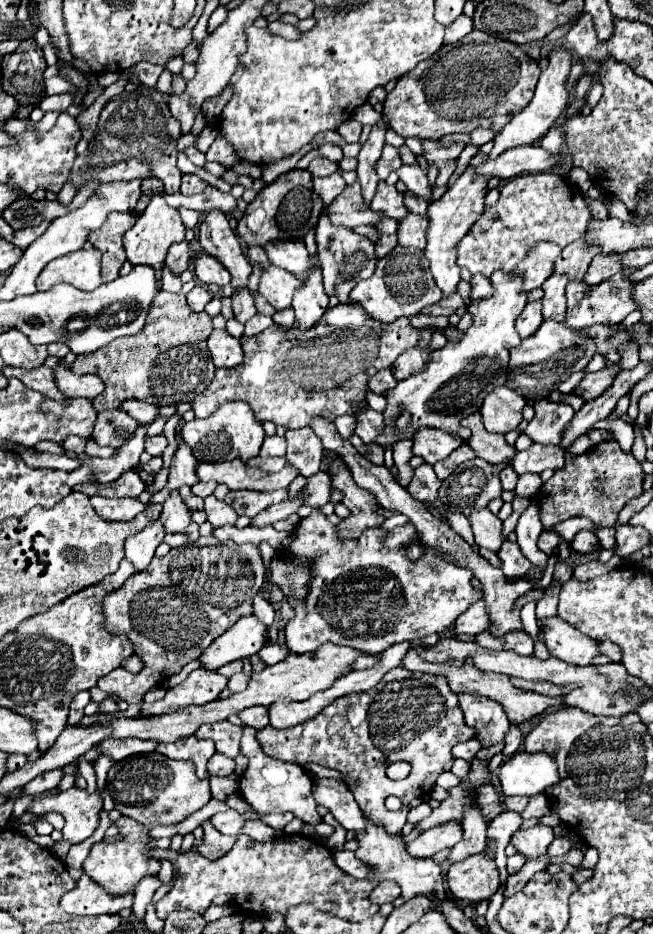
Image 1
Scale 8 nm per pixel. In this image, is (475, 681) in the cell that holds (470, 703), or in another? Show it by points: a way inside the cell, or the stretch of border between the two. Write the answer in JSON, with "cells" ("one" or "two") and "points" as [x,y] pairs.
{"cells":"two","points":[[457,693],[467,692],[468,694],[477,694],[478,696],[485,696],[490,700],[495,700],[504,708],[504,712],[508,715],[511,723]]}

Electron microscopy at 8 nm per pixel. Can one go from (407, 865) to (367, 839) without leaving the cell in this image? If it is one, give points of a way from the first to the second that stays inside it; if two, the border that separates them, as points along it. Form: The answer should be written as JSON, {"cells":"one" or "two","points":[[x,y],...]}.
{"cells":"one","points":[[392,857]]}

